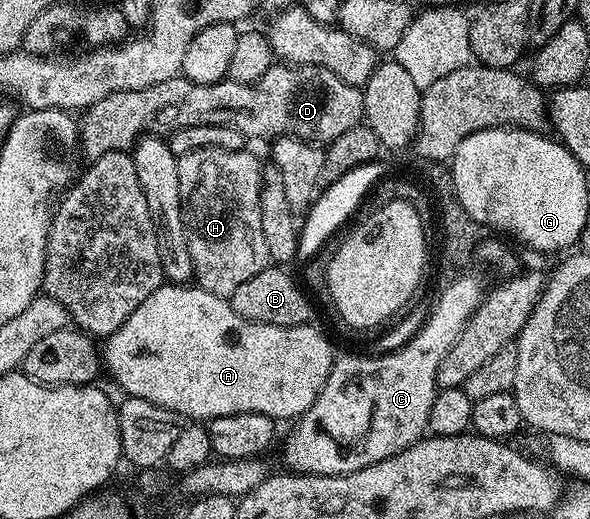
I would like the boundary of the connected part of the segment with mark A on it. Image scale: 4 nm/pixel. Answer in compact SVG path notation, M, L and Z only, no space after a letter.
M165 284L159 286L150 296L146 296L146 300L142 300L142 304L138 304L138 308L134 308L134 312L130 312L130 320L126 320L126 324L122 324L120 330L115 330L113 334L109 334L103 339L102 366L106 374L109 374L125 390L123 392L125 395L150 400L150 404L158 404L162 408L173 410L175 414L188 420L211 420L218 416L234 416L238 412L258 412L262 416L270 416L273 420L281 420L280 418L295 420L308 411L310 404L314 404L318 392L322 392L322 384L326 384L332 371L334 361L332 346L328 343L327 336L322 331L315 330L314 327L315 325L312 324L271 326L242 320L242 316L238 316L238 312L234 312L229 299L214 296L195 284Z

